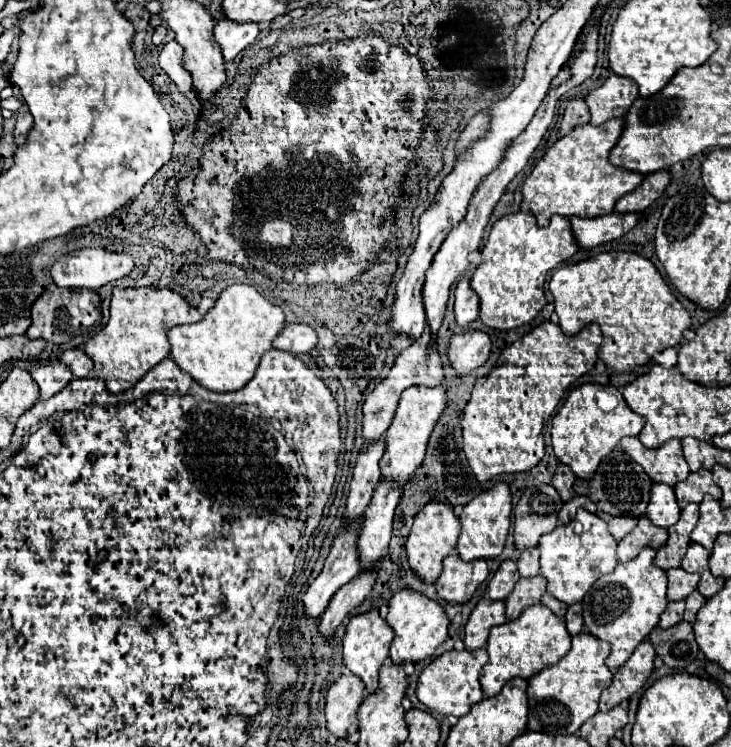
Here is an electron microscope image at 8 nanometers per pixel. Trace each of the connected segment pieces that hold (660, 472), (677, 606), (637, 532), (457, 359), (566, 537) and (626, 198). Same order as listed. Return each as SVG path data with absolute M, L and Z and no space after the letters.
M628 436L620 440L622 450L638 462L652 482L662 482L668 486L676 486L676 482L684 480L690 472L684 456L682 456L682 444L680 440L668 440L668 444L662 444L660 448L648 450L640 444L636 436Z
M684 600L670 602L670 604L666 606L666 610L662 612L658 626L660 626L660 628L670 628L672 624L678 624L678 622L682 620L682 614L684 614Z
M642 516L636 528L624 540L618 542L618 560L620 562L632 560L636 554L640 554L644 546L658 550L666 540L668 540L668 530L656 528L646 516Z
M464 330L450 338L448 362L456 374L468 374L480 368L490 354L492 342L482 330Z
M580 508L572 524L560 524L556 530L544 534L538 542L540 548L540 574L548 580L548 592L564 604L574 604L584 598L592 584L614 570L616 560L616 540L608 532L602 518Z
M612 118L600 126L592 124L576 126L570 134L562 136L552 144L552 148L534 166L534 170L522 184L522 198L530 204L530 212L536 216L536 222L540 226L546 226L550 222L550 216L554 214L578 216L578 218L594 218L610 214L614 204L616 204L614 212L620 214L642 212L656 198L662 196L664 188L670 182L666 170L658 170L644 178L636 172L616 168L608 162L610 148L618 142L622 126L624 126L622 118Z

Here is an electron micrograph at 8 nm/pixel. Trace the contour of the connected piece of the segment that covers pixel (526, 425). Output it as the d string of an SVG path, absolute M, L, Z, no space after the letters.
M542 322L508 346L490 374L476 380L472 398L464 408L462 436L466 460L480 482L506 472L526 472L542 460L544 424L556 412L570 384L596 364L600 342L598 324L588 324L578 334L568 336L558 324Z

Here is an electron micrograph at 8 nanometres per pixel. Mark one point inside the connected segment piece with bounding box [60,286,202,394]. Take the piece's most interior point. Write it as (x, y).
(134, 340)

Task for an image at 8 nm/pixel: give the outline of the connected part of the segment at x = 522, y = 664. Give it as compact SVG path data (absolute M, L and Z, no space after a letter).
M534 604L532 608L526 608L516 620L492 628L486 650L488 662L482 666L480 684L486 696L496 696L510 678L520 676L528 680L544 666L556 664L570 650L570 634L566 630L566 622L552 614L548 606Z

